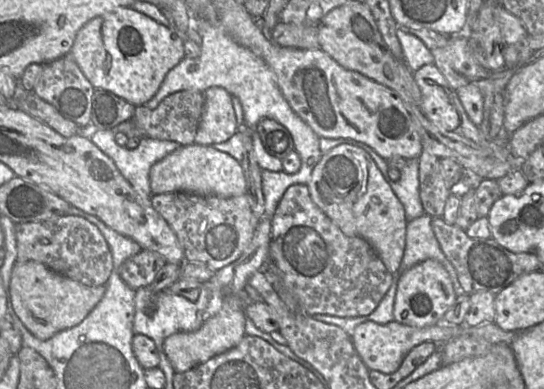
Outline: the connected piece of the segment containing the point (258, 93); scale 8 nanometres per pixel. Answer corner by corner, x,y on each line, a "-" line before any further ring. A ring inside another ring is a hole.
192,16
193,26
201,36
200,55
197,58
184,57
165,75
156,94
143,106
154,109
168,95
178,91
204,92
209,87
224,88
231,96
239,99
243,110
243,123
249,129
255,129
263,118
276,120
291,134
294,151
300,157
300,169
294,174
284,171
274,172
261,169
262,192
265,201
265,215
272,217
279,201
288,187
294,184
307,184
314,166
322,153
319,149
319,137
296,115
283,97
276,77
266,62
248,48
237,43
214,22

